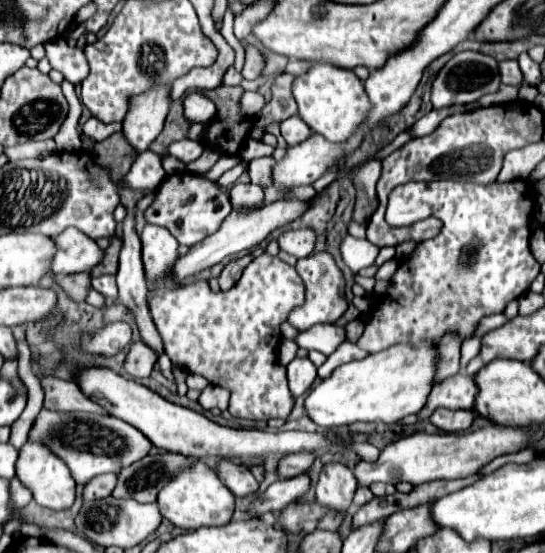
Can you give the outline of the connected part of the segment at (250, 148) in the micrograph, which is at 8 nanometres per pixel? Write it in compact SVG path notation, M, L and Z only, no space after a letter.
M246 139L242 149L240 149L240 157L246 159L246 161L252 161L256 157L268 157L271 156L272 147L265 143L260 143L260 141L254 141L254 139Z

